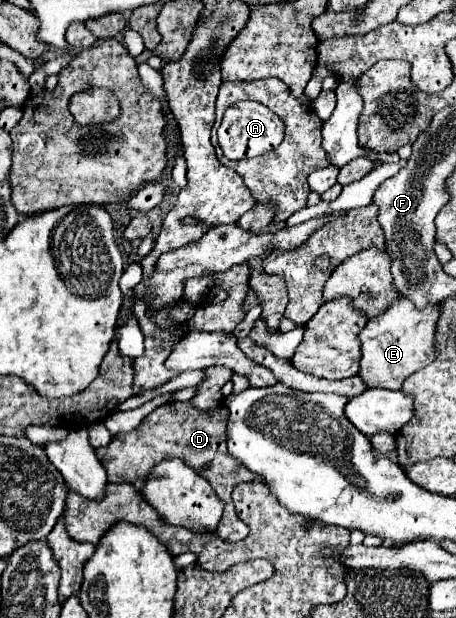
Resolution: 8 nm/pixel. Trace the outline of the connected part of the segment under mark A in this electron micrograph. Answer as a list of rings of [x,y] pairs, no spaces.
[[[240,101],[225,111],[218,128],[218,142],[226,158],[242,160],[274,150],[282,142],[284,130],[283,121],[268,107],[256,101]]]

